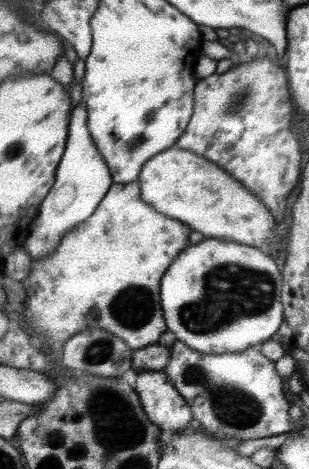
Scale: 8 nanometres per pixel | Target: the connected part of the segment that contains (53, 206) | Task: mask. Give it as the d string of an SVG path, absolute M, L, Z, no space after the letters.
M80 102L79 107L75 107L75 111L71 113L67 145L58 163L54 184L43 198L37 215L30 223L23 244L32 261L38 261L43 255L48 255L50 251L55 250L65 232L89 218L111 185L113 185L111 170L91 139L87 127L87 109L85 103Z

